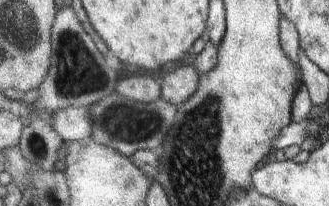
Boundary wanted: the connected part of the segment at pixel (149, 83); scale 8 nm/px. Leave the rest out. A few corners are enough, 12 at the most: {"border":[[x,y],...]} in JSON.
{"border":[[128,75],[115,90],[137,103],[150,104],[163,96],[150,76]]}

